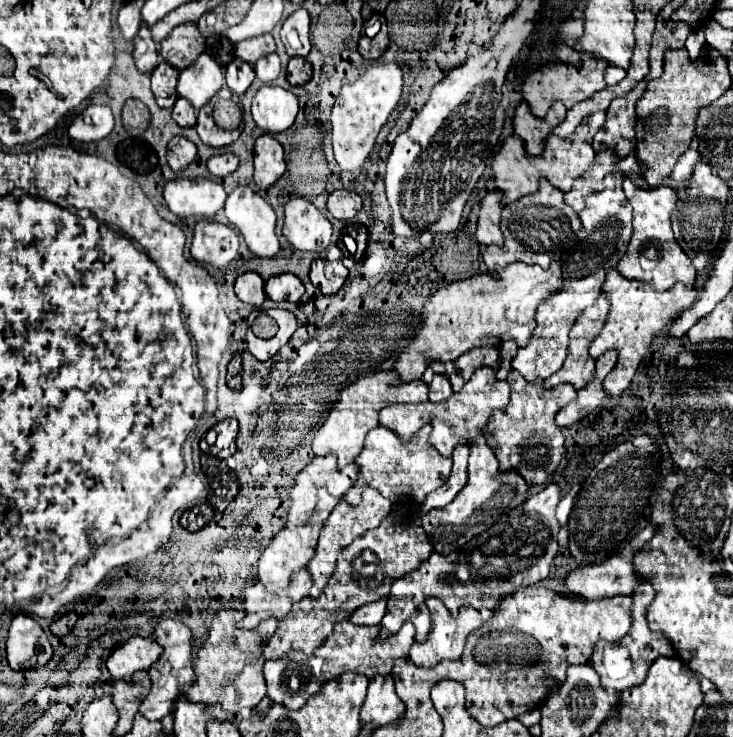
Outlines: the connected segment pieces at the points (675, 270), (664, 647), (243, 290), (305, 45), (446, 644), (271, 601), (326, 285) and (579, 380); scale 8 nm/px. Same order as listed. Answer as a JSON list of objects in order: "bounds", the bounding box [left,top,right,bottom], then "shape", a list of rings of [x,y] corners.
[{"bounds":[616,179,696,291],"shape":[[[630,179],[622,181],[622,191],[634,207],[634,233],[632,233],[626,253],[616,265],[618,273],[624,275],[626,279],[638,279],[638,281],[650,283],[658,291],[666,291],[674,283],[694,285],[696,269],[690,257],[676,243],[672,227],[670,227],[670,215],[678,203],[676,191],[666,185],[658,189],[642,189],[642,187],[636,187]]]},{"bounds":[590,583,676,691],"shape":[[[642,583],[632,593],[632,627],[630,631],[614,643],[598,641],[594,647],[594,653],[590,657],[590,665],[600,675],[600,683],[606,691],[624,691],[628,687],[636,687],[646,679],[646,673],[650,669],[650,663],[654,663],[656,657],[674,657],[676,651],[670,647],[670,641],[656,631],[648,629],[646,623],[646,607],[652,603],[654,591],[648,587],[648,583]]]},{"bounds":[234,273,266,307],"shape":[[[242,273],[236,283],[234,283],[234,293],[240,301],[244,303],[250,303],[250,305],[256,305],[260,307],[264,301],[266,301],[266,293],[264,293],[264,281],[258,273]]]},{"bounds":[282,9,310,57],"shape":[[[298,9],[294,15],[290,15],[282,27],[282,39],[286,43],[286,35],[296,29],[298,35],[300,35],[300,41],[302,41],[302,49],[292,49],[288,43],[286,43],[286,51],[290,57],[294,55],[300,55],[300,57],[306,57],[308,51],[310,51],[310,39],[308,39],[308,27],[310,27],[310,15],[306,9]]]},{"bounds":[408,599,482,669],"shape":[[[428,599],[428,601],[426,601],[426,607],[428,607],[430,613],[432,613],[432,633],[430,633],[430,637],[428,637],[426,643],[414,643],[414,645],[410,647],[408,659],[410,659],[416,667],[430,669],[430,667],[434,667],[436,663],[440,663],[440,661],[444,661],[444,659],[460,659],[460,655],[464,653],[466,637],[468,637],[474,629],[478,629],[478,627],[482,625],[482,617],[480,617],[480,613],[478,613],[474,607],[462,607],[460,613],[458,613],[458,617],[454,619],[454,617],[446,611],[446,607],[442,605],[442,601],[438,601],[438,599]]]},{"bounds":[237,585,292,630],"shape":[[[252,585],[246,589],[243,600],[243,610],[246,615],[237,626],[245,630],[255,629],[262,620],[269,617],[276,617],[278,621],[283,620],[291,611],[292,599],[272,593],[266,593],[262,585]]]},{"bounds":[310,259,348,295],"shape":[[[314,259],[310,267],[310,281],[318,287],[324,295],[334,295],[346,281],[348,269],[342,261],[328,261],[328,259]]]},{"bounds":[542,337,594,389],"shape":[[[592,337],[572,341],[562,369],[556,375],[544,379],[542,383],[544,389],[550,389],[558,383],[570,383],[574,389],[582,389],[588,383],[590,375],[594,373],[594,359],[588,357],[590,343],[592,343]]]}]

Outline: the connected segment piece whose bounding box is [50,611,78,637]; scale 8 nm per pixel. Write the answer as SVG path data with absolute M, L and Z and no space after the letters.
M70 611L70 613L66 613L66 615L62 615L58 621L54 621L52 625L50 625L50 631L52 631L52 635L58 635L58 637L62 637L62 635L66 635L72 627L74 627L74 623L76 623L76 613L74 611Z

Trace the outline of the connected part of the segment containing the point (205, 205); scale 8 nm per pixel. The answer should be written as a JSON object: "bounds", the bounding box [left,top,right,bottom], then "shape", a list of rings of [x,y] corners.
{"bounds":[162,177,226,217],"shape":[[[178,177],[164,183],[162,189],[164,201],[168,203],[170,211],[180,217],[200,215],[200,217],[214,217],[226,201],[224,187],[208,177]]]}

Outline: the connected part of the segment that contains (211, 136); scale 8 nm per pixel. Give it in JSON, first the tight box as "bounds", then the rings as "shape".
{"bounds":[196,103,240,149],"shape":[[[208,103],[206,107],[202,107],[202,109],[198,111],[196,131],[198,131],[200,139],[202,139],[206,145],[210,145],[210,147],[214,147],[214,149],[222,149],[222,147],[226,147],[226,145],[230,145],[230,143],[234,143],[234,141],[238,139],[240,129],[234,129],[234,131],[220,129],[220,127],[214,123],[214,119],[212,119],[212,107],[214,107],[214,105]]]}

